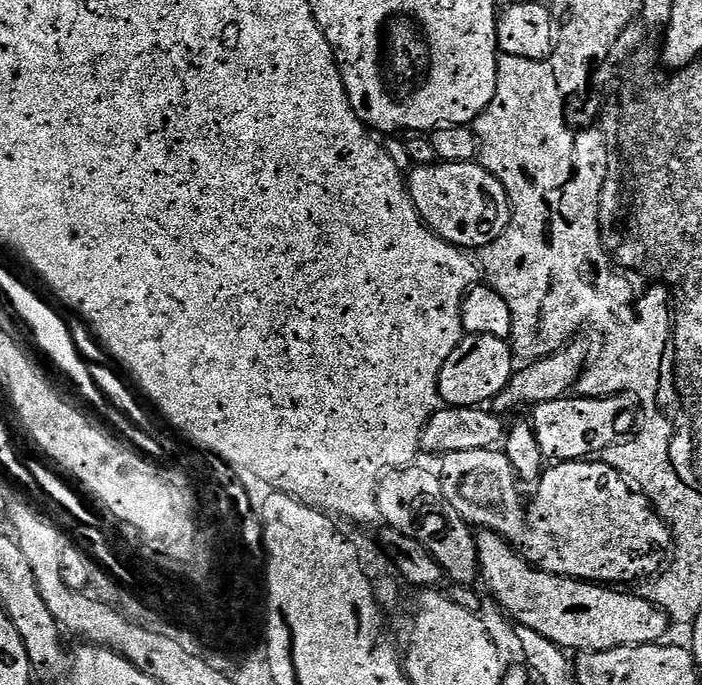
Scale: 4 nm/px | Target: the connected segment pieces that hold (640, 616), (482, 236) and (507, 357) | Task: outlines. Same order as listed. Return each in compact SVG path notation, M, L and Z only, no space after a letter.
M481 531L476 536L476 550L480 554L482 584L513 616L519 627L534 630L542 638L573 653L601 652L622 646L636 648L639 644L659 644L668 632L670 618L655 608L643 595L631 596L628 590L601 586L586 580L571 580L535 568L497 532Z
M479 162L422 164L413 167L407 173L406 179L408 193L418 214L424 219L428 229L446 242L465 250L479 250L501 239L507 233L504 232L507 228L509 231L512 224L512 201L508 197L507 190L504 189L504 183L497 176L486 171Z
M465 335L460 345L454 350L454 354L450 354L450 358L446 358L446 362L442 366L440 375L441 401L449 408L478 408L487 405L495 400L496 395L511 382L514 371L512 360L514 361L514 353L509 341L493 336Z

